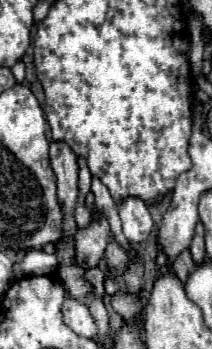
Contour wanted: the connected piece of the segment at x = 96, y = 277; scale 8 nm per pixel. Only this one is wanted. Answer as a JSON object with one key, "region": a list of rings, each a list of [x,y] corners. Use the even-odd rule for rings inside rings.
{"region":[[[94,266],[94,268],[88,268],[84,272],[84,280],[92,286],[92,294],[96,298],[102,298],[104,296],[104,278],[106,278],[106,270]]]}

